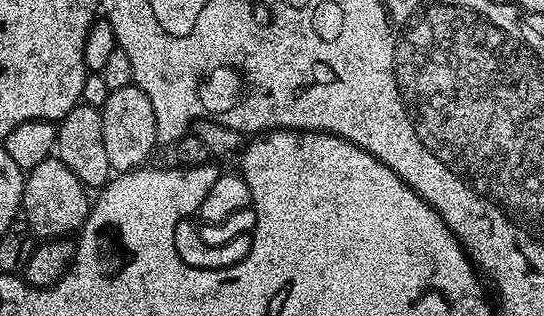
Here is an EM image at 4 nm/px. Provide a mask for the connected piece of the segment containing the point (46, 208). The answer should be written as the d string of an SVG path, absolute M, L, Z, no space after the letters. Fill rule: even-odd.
M58 158L41 162L41 166L33 166L33 170L26 173L21 216L36 237L67 238L78 233L91 213L91 206L88 189L83 187L77 174L73 174L73 170Z

